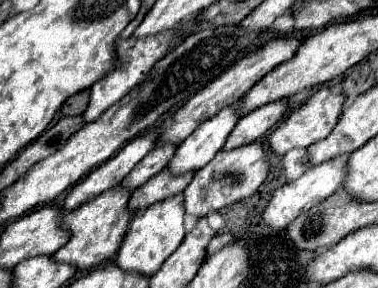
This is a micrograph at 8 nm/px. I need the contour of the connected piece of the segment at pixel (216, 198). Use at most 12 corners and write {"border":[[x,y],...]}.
{"border":[[259,141],[219,151],[187,185],[205,217],[251,197],[269,175]]}

